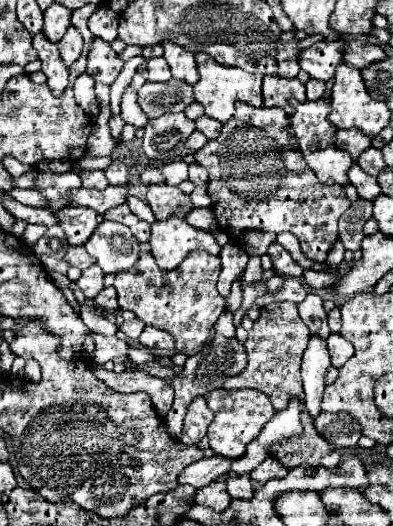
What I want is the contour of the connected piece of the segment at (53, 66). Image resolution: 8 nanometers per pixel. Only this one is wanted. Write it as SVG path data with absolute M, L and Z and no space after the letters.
M42 32L34 36L32 44L38 50L38 56L42 60L42 72L48 78L46 84L50 86L54 96L60 96L62 90L66 90L66 86L68 86L68 68L58 54L58 46L48 42Z

